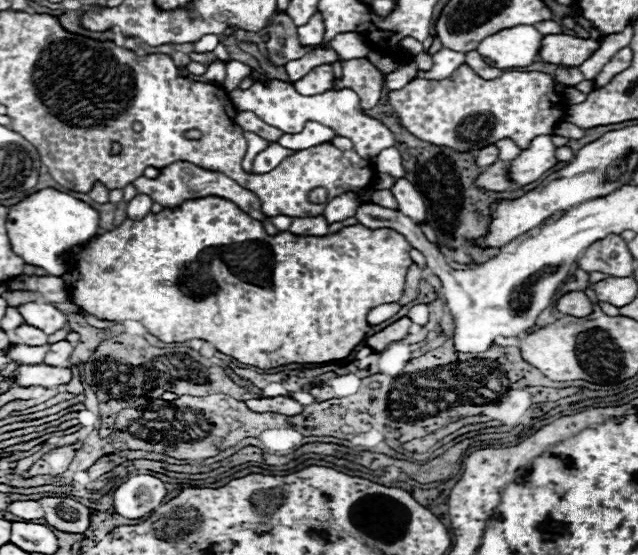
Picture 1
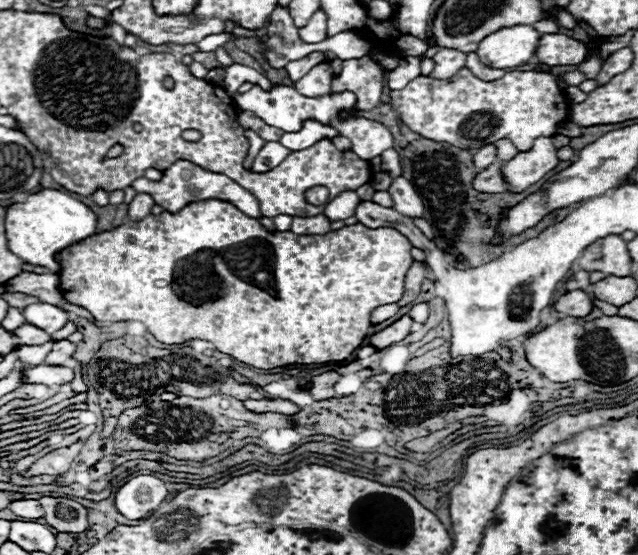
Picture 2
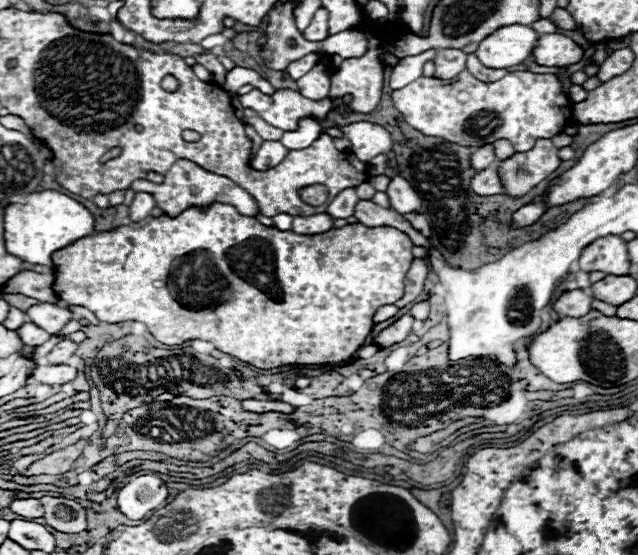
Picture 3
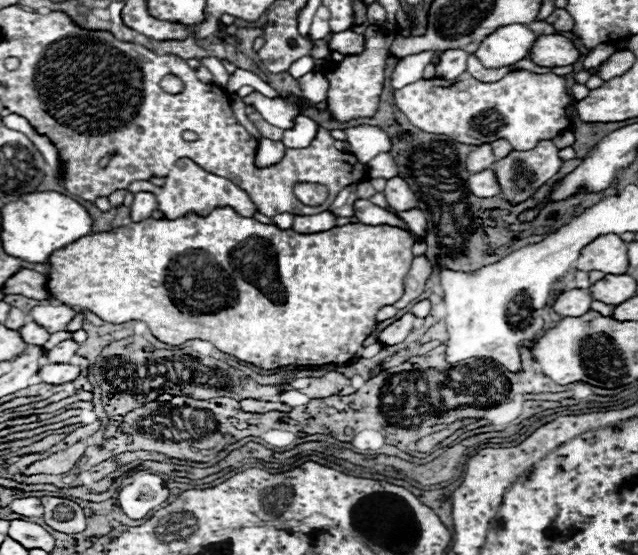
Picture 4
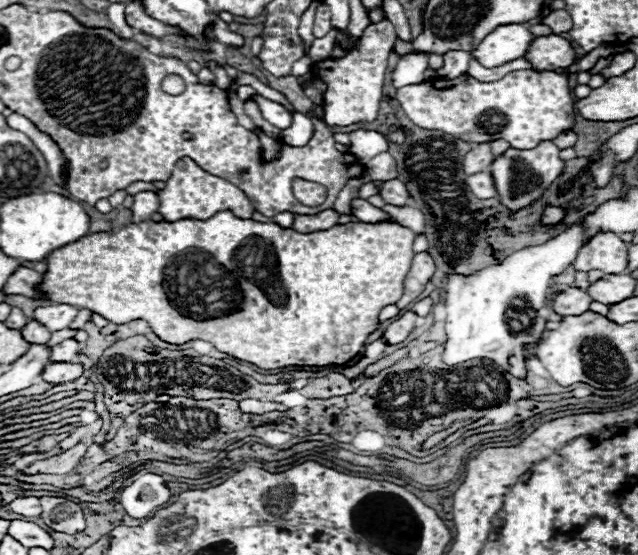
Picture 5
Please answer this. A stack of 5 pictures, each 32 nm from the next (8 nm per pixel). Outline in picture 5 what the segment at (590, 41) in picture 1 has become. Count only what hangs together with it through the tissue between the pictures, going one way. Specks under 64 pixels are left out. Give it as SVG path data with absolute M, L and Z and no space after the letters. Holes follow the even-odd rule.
M556 34L534 38L528 50L530 52L526 52L524 58L532 62L536 70L556 70L572 66L576 62L576 52L570 40Z

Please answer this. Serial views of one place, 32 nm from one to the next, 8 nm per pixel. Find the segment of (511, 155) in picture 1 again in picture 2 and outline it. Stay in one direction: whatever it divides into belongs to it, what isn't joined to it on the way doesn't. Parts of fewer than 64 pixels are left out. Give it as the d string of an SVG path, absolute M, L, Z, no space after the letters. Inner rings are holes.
M500 140L500 142L496 142L496 156L498 156L502 162L512 160L516 154L518 154L518 148L516 148L510 140Z

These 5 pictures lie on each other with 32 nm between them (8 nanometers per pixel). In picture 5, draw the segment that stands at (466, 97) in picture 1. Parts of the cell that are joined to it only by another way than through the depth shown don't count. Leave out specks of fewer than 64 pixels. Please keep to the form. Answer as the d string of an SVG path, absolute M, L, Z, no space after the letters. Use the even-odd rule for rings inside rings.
M516 70L496 82L480 82L468 74L462 74L452 80L433 79L396 90L396 100L404 110L404 114L410 118L410 122L424 130L440 130L444 134L450 134L454 138L472 144L504 138L510 142L512 148L518 150L536 148L536 144L540 144L542 140L554 140L558 134L572 130L576 116L576 108L574 108L576 98L568 88L568 74L556 74L556 72Z

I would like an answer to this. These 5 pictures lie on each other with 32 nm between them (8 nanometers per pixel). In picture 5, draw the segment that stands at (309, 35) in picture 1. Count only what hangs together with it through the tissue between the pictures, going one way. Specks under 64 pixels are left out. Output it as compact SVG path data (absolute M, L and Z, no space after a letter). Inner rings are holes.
M320 4L316 10L312 34L314 34L314 38L322 38L322 36L326 36L328 30L330 30L330 10L328 10L328 6Z

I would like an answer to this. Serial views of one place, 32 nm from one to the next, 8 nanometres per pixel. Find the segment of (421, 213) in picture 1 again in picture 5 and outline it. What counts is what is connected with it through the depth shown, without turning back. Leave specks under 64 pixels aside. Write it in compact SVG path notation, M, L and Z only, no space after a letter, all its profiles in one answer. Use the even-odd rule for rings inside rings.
M398 178L384 182L384 186L380 190L380 196L386 200L386 204L392 204L392 206L408 206L408 204L412 204L412 196L410 196L406 184L402 180L398 180Z

